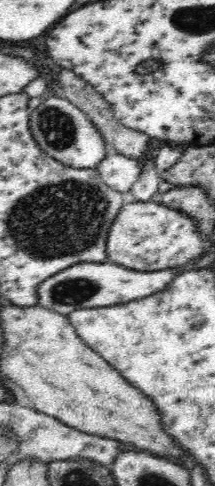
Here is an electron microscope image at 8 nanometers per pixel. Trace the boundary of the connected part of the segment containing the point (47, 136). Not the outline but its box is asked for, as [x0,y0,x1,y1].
[29,96,110,168]

